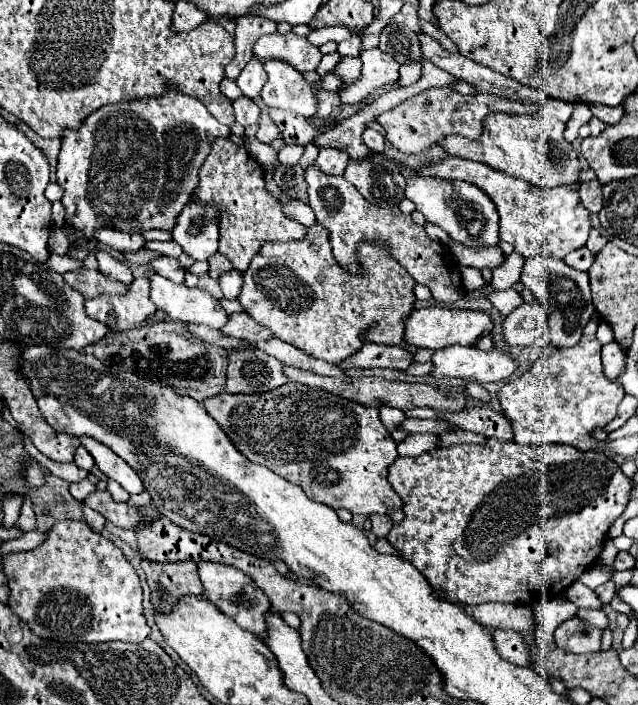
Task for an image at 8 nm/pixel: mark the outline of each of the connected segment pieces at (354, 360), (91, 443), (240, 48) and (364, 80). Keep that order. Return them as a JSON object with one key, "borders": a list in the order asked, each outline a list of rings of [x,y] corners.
{"borders":[[[[367,342],[363,348],[359,348],[351,358],[345,358],[337,366],[341,370],[349,368],[397,368],[405,370],[413,362],[411,354],[403,346],[385,346],[385,344],[373,344]]],[[[81,436],[79,442],[95,458],[97,468],[101,472],[105,472],[111,480],[117,480],[129,494],[139,494],[139,492],[145,490],[137,472],[127,462],[123,462],[117,454],[113,454],[113,450],[109,450],[101,442],[95,442],[95,438],[91,438],[91,436]]],[[[239,16],[235,24],[237,24],[235,28],[237,54],[233,62],[225,68],[225,74],[231,80],[235,80],[241,74],[241,70],[247,66],[247,62],[253,58],[255,42],[265,34],[277,32],[277,22],[267,20],[267,18],[257,18],[257,16]]],[[[379,48],[363,50],[361,62],[363,62],[363,74],[359,82],[355,82],[355,86],[349,86],[341,94],[341,100],[345,104],[359,102],[365,96],[369,96],[375,88],[399,80],[399,64],[395,62],[393,56],[381,52]]]]}

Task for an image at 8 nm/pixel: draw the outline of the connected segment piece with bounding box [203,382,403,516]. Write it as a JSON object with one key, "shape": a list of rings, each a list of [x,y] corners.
{"shape":[[[287,382],[281,388],[251,396],[221,392],[205,400],[203,406],[239,452],[301,486],[307,498],[363,516],[403,508],[403,500],[387,480],[389,466],[399,458],[397,444],[381,424],[377,408],[347,402],[299,382]]]}

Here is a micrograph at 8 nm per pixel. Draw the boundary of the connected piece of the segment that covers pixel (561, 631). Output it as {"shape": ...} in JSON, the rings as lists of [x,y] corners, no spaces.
{"shape":[[[571,618],[559,624],[553,636],[555,636],[557,648],[573,652],[573,654],[585,654],[585,652],[599,650],[601,630],[595,630],[593,626],[587,626],[585,622]]]}

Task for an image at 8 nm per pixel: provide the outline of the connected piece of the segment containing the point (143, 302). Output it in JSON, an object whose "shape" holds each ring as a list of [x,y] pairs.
{"shape":[[[137,278],[127,294],[121,296],[97,296],[85,300],[85,310],[91,318],[111,326],[111,330],[131,330],[141,324],[157,308],[149,298],[149,288],[145,278]]]}

